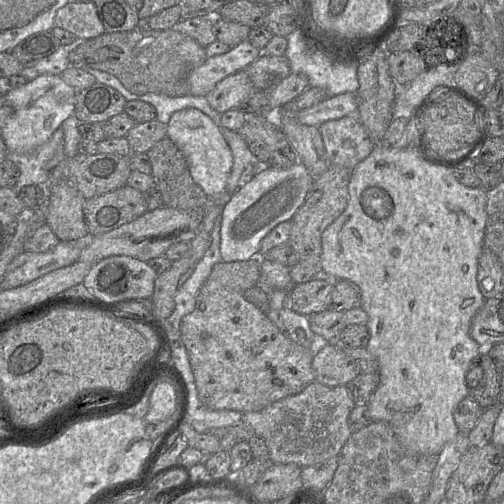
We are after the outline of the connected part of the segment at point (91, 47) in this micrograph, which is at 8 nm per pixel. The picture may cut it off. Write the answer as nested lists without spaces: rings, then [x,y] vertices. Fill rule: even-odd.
[[[136,28],[129,32],[104,33],[91,38],[69,54],[69,67],[101,70],[115,76],[137,95],[188,95],[187,76],[208,58],[206,49],[177,29],[152,30]]]

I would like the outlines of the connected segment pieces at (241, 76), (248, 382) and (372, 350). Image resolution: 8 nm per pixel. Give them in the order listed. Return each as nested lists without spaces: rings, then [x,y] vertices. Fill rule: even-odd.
[[[245,70],[239,71],[221,80],[206,99],[210,106],[220,114],[231,109],[240,109],[253,93],[255,87]]]
[[[252,258],[244,261],[218,262],[211,270],[210,275],[203,284],[196,300],[194,310],[183,317],[181,322],[182,341],[189,353],[192,369],[195,377],[196,387],[199,399],[207,408],[211,410],[234,410],[242,414],[259,411],[272,403],[285,397],[301,392],[310,383],[315,381],[314,371],[312,369],[312,359],[314,352],[307,350],[300,345],[294,343],[283,335],[268,316],[257,306],[247,301],[244,297],[244,291],[260,284],[260,258]]]
[[[376,143],[371,154],[361,161],[351,172],[348,183],[349,200],[344,212],[322,233],[322,253],[320,256],[322,272],[333,280],[348,280],[354,283],[361,294],[361,308],[367,313],[370,339],[367,350],[378,362],[380,384],[367,404],[370,421],[387,423],[402,448],[411,455],[438,456],[444,445],[459,433],[454,420],[454,411],[460,401],[468,397],[466,374],[476,358],[484,351],[471,337],[472,319],[485,303],[477,283],[479,256],[484,248],[486,213],[486,190],[481,187],[470,188],[457,181],[453,169],[427,163],[414,145],[395,148]]]

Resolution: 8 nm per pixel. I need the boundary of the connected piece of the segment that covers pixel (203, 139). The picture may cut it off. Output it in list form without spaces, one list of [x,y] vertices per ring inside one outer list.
[[[195,108],[176,111],[167,124],[167,137],[186,159],[191,177],[208,197],[223,197],[233,166],[232,151],[215,122]]]

